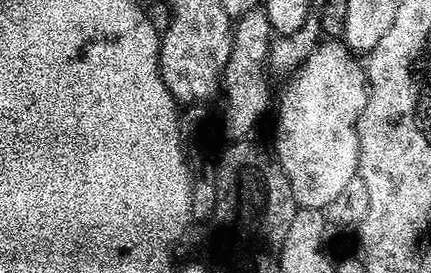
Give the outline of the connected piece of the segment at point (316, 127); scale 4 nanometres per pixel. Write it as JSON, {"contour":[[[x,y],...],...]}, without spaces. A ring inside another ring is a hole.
{"contour":[[[321,42],[312,56],[299,71],[287,80],[284,92],[279,92],[280,112],[276,115],[276,151],[274,158],[284,170],[284,176],[290,181],[290,189],[294,193],[300,207],[326,209],[358,172],[358,117],[362,117],[362,109],[366,109],[368,100],[368,77],[355,54],[344,46],[343,42]]]}

